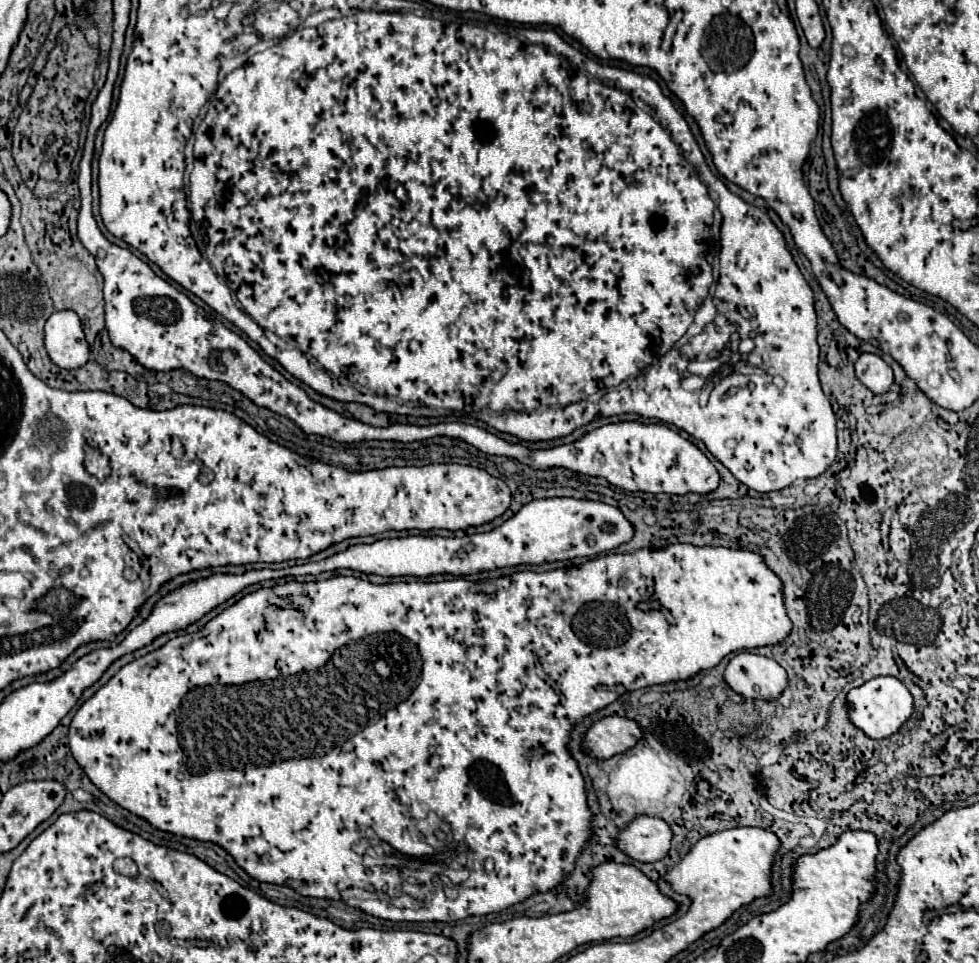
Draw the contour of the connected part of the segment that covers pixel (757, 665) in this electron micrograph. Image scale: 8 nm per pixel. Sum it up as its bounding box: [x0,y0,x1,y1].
[725,652,787,702]

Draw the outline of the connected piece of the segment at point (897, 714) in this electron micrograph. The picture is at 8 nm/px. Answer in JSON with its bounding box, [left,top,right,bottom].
[847,676,913,738]

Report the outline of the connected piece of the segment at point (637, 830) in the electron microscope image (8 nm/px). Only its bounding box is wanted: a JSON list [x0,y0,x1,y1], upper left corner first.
[617,816,671,862]

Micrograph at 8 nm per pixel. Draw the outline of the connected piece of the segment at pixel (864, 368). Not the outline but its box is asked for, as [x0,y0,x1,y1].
[855,354,893,394]

